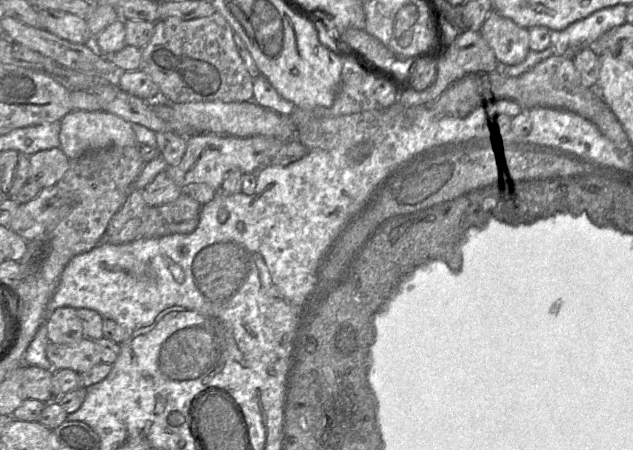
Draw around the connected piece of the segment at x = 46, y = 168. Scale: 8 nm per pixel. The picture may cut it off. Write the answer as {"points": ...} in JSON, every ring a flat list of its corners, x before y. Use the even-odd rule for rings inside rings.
{"points":[[61,148,36,152,29,157,28,181,42,189,57,184,69,169,70,160]]}

